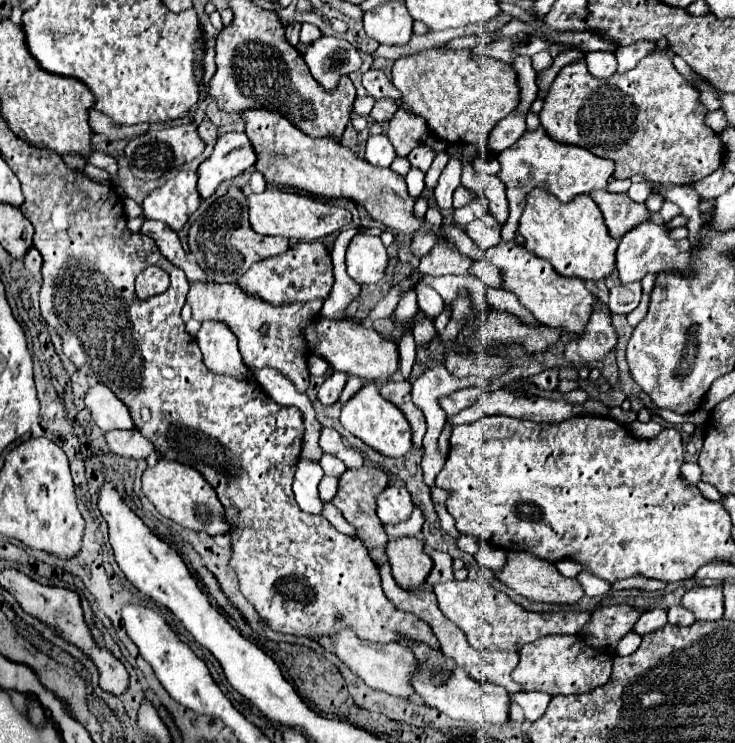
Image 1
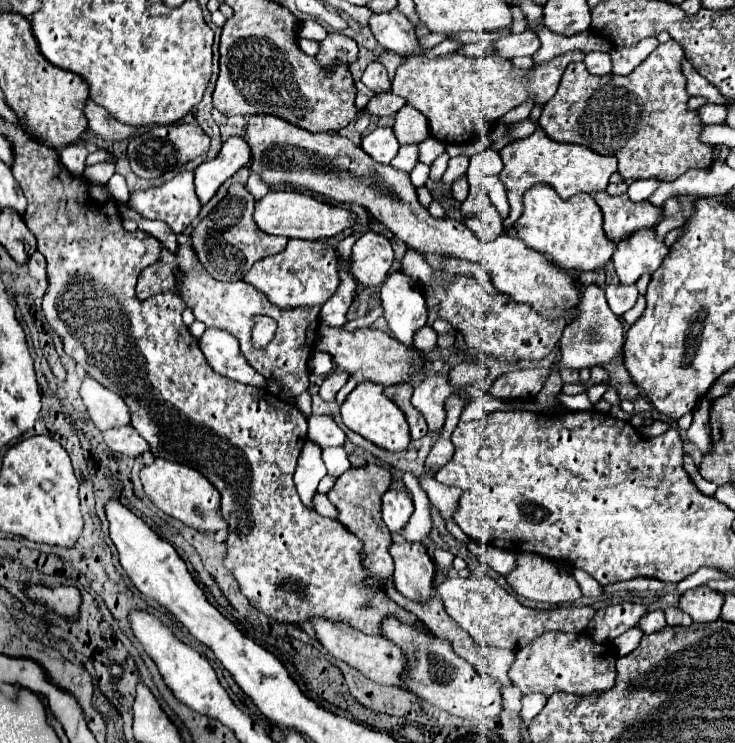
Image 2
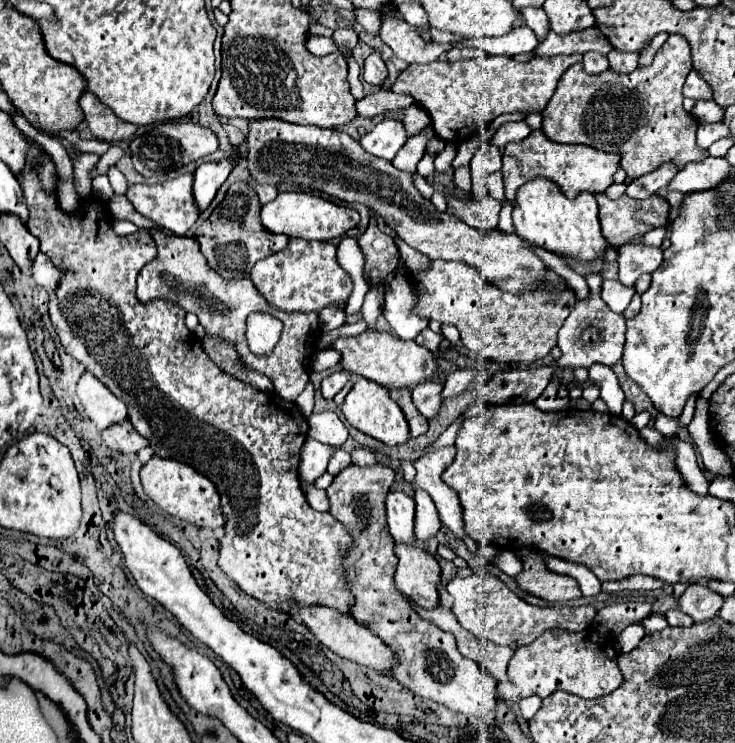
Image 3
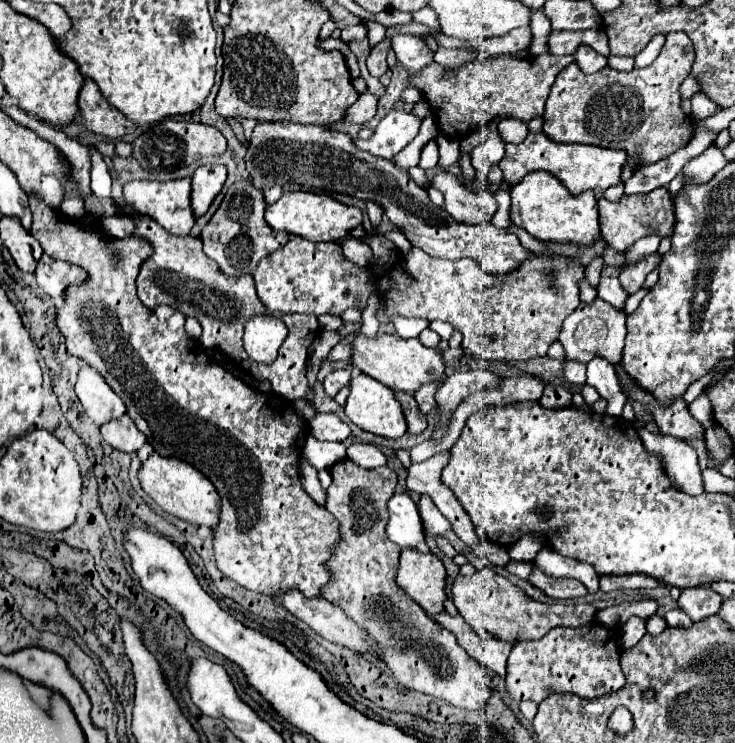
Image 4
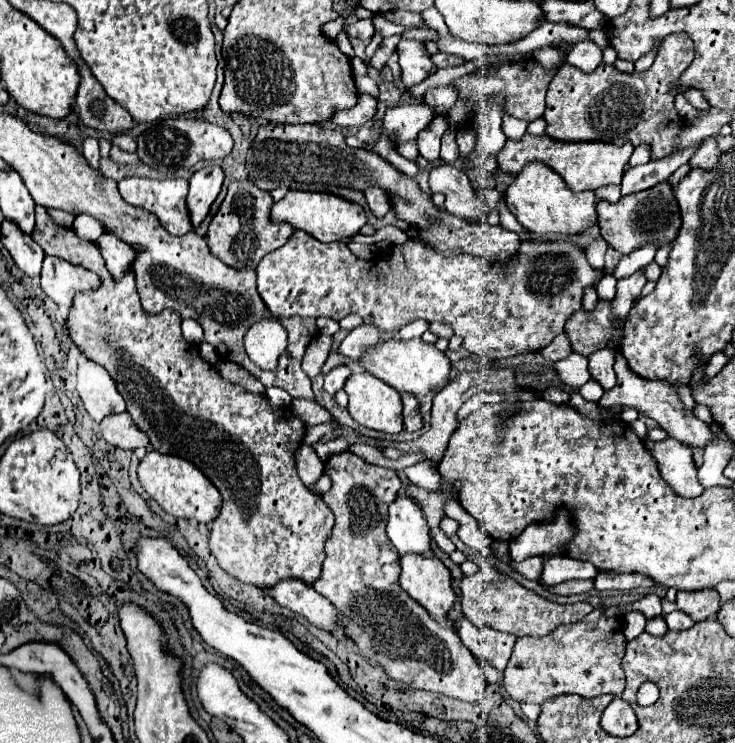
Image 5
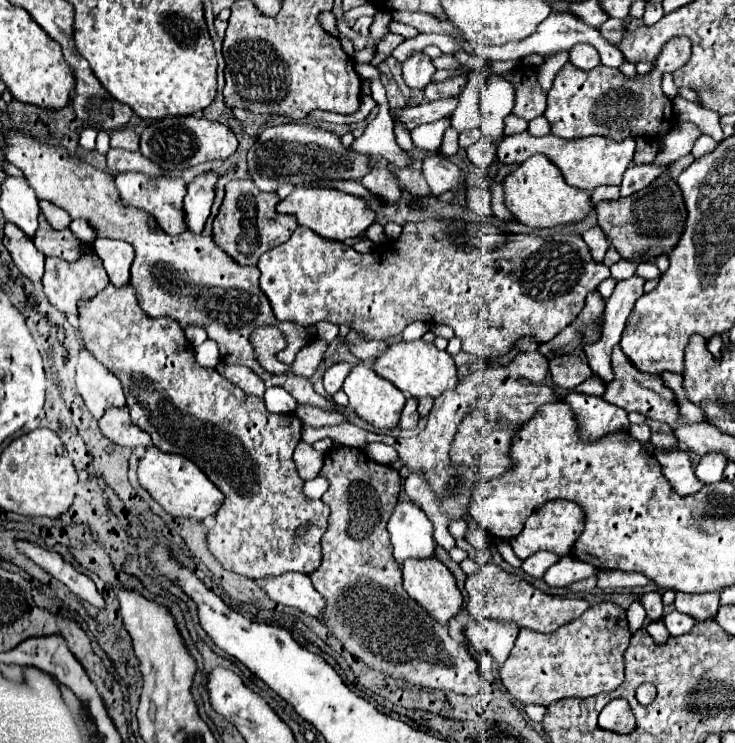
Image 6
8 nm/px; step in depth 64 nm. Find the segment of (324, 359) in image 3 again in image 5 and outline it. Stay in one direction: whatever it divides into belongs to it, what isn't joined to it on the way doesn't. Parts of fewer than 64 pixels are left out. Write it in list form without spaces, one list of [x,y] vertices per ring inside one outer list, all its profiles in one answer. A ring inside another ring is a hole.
[[[362,324],[358,328],[354,328],[338,346],[338,354],[350,358],[350,360],[360,360],[360,356],[364,354],[366,348],[374,346],[380,342],[380,332],[378,328],[370,326],[370,324]]]

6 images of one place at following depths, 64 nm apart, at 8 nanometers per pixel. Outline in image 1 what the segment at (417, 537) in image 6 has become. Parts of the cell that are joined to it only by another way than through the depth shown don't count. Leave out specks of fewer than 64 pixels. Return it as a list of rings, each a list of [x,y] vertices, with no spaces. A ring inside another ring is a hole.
[[[386,486],[380,496],[376,496],[376,512],[384,524],[398,524],[408,520],[412,510],[414,504],[406,486]]]

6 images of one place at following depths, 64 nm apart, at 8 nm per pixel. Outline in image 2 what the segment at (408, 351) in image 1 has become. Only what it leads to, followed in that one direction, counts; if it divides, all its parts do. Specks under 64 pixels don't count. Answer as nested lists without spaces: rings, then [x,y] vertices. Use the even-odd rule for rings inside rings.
[[[394,272],[382,284],[383,317],[388,320],[396,340],[412,346],[412,336],[426,324],[424,296],[416,282],[404,272]]]

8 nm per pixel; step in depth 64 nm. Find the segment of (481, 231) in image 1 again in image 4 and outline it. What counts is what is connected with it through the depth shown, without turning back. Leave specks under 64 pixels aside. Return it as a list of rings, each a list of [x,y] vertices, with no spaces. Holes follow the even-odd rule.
[[[446,170],[438,172],[432,180],[432,186],[444,194],[446,212],[464,224],[490,224],[492,216],[498,210],[498,202],[486,190],[474,192],[468,188],[460,176],[454,176]]]

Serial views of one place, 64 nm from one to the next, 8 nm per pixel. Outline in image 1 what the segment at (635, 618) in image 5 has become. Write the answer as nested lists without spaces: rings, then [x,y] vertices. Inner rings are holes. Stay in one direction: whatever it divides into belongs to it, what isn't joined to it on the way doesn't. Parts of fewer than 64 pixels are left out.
[[[628,632],[622,640],[620,640],[620,644],[618,644],[618,654],[620,656],[624,656],[624,654],[632,654],[638,646],[640,646],[640,636],[636,636],[634,632]]]

